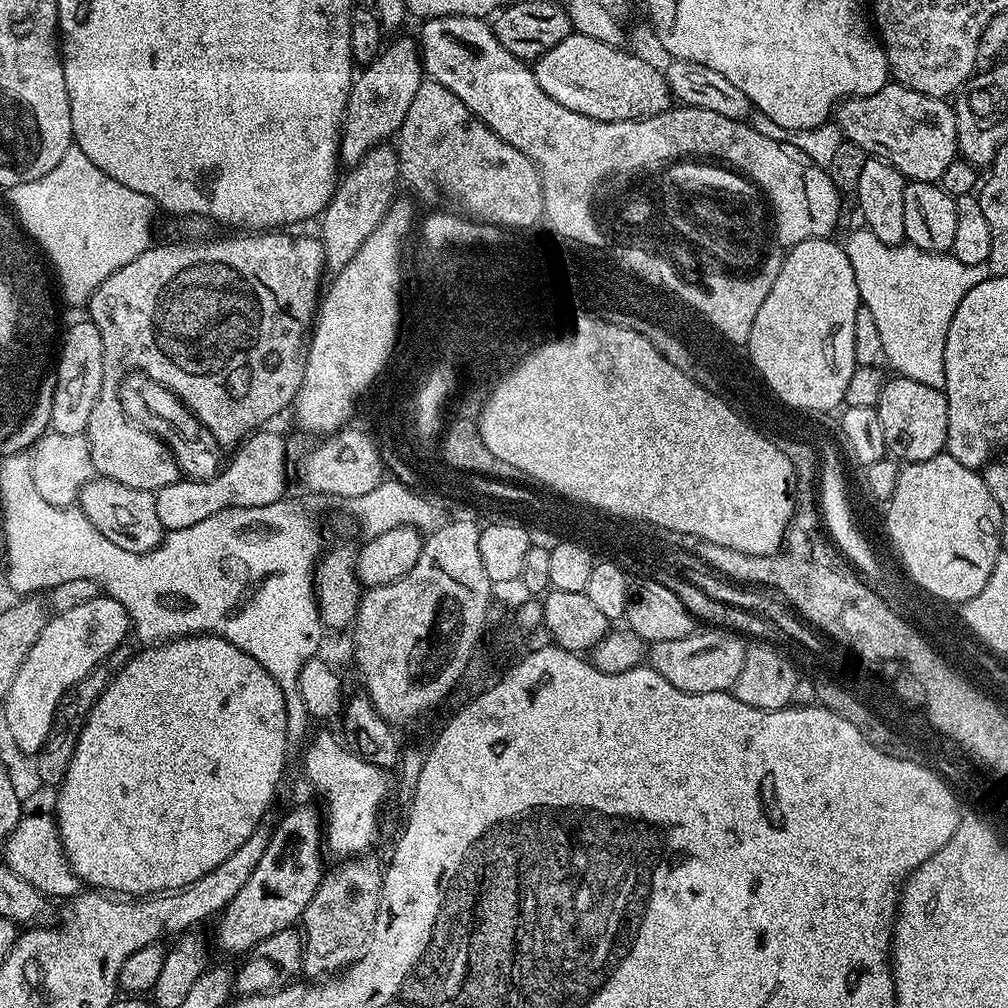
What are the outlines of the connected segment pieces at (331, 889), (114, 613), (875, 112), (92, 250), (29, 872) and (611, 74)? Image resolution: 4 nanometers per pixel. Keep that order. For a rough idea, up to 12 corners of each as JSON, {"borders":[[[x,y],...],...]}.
{"borders":[[[363,856],[320,881],[300,919],[301,971],[339,973],[373,943],[383,867]],[[101,594],[49,619],[3,697],[43,748],[69,692],[130,636]],[[895,82],[835,109],[909,181],[958,158],[955,107]],[[78,147],[11,189],[59,291],[87,305],[153,247],[157,205]],[[21,815],[3,863],[49,898],[81,891],[53,817]],[[573,34],[535,61],[538,86],[595,120],[673,107],[648,60]]]}

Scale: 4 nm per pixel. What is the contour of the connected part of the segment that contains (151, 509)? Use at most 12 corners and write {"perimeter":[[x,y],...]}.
{"perimeter":[[93,478],[78,508],[122,550],[164,541],[156,497]]}

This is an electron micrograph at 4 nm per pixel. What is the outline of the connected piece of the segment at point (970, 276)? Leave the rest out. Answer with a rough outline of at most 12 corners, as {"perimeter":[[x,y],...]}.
{"perimeter":[[843,249],[899,375],[943,389],[954,310],[988,265]]}

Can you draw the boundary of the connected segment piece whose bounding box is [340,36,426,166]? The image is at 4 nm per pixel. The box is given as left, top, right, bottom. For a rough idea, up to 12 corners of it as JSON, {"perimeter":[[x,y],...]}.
{"perimeter":[[385,43],[359,69],[340,129],[357,164],[399,133],[425,78],[420,45]]}

